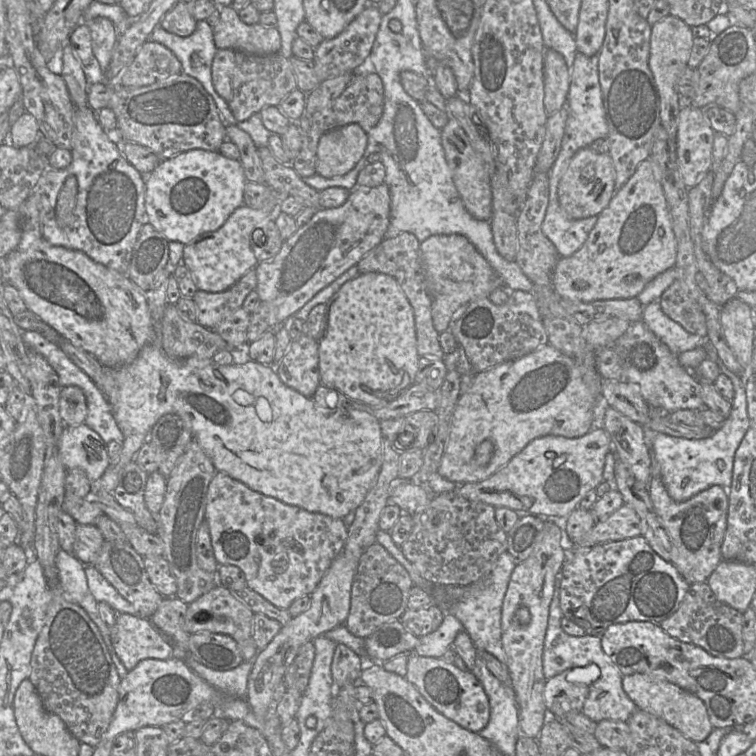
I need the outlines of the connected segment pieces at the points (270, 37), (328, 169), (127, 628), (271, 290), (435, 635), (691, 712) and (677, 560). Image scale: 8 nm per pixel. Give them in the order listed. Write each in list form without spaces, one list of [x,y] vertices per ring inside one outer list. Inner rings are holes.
[[[232,6],[220,7],[220,19],[213,27],[213,39],[217,49],[234,49],[252,55],[276,54],[280,53],[281,48],[281,36],[276,27],[245,24]]]
[[[358,124],[324,133],[317,147],[316,174],[324,178],[344,176],[363,157],[367,140],[367,133]]]
[[[118,613],[110,635],[116,654],[128,671],[144,659],[174,657],[173,647],[145,617]]]
[[[383,183],[372,188],[356,187],[339,207],[317,209],[315,215],[271,259],[255,266],[260,301],[273,307],[275,327],[292,317],[319,291],[328,286],[384,239],[389,225],[390,194]]]
[[[446,613],[436,631],[419,637],[419,643],[414,651],[420,656],[441,658],[462,630],[464,628],[461,622],[453,614]]]
[[[634,673],[623,676],[622,686],[638,709],[664,720],[694,743],[704,741],[714,729],[704,702],[694,693],[671,682],[652,678],[647,674]]]
[[[643,427],[643,432],[651,458],[651,478],[648,491],[672,545],[670,562],[690,585],[705,582],[723,559],[721,545],[727,527],[729,492],[719,485],[713,485],[686,501],[674,501],[662,482],[660,466],[653,449],[654,438],[659,432],[648,427]]]

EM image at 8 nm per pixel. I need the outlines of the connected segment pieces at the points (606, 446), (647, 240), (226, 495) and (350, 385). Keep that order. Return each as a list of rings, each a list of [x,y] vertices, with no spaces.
[[[594,426],[577,438],[538,437],[487,479],[457,485],[454,492],[470,501],[510,508],[520,515],[564,520],[580,500],[603,481],[605,458],[611,450],[610,436],[602,426]]]
[[[650,158],[642,161],[629,180],[616,190],[607,207],[597,216],[597,222],[584,244],[569,257],[560,257],[552,276],[554,290],[572,301],[635,298],[658,274],[675,267],[676,239],[671,218],[659,179],[658,165]]]
[[[216,472],[209,484],[205,520],[218,564],[239,567],[245,574],[247,587],[280,609],[288,609],[295,600],[313,593],[333,560],[343,551],[348,537],[343,519],[285,504],[253,491],[223,472]]]
[[[378,272],[359,273],[347,281],[326,303],[326,314],[323,329],[318,340],[320,383],[326,387],[341,391],[347,397],[362,402],[372,408],[382,407],[394,400],[415,384],[420,356],[417,350],[416,327],[414,311],[397,281],[386,274]]]

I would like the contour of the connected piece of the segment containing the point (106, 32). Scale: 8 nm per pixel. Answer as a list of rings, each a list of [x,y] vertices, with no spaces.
[[[96,17],[84,23],[91,33],[93,55],[105,74],[118,40],[116,27],[104,17]]]

